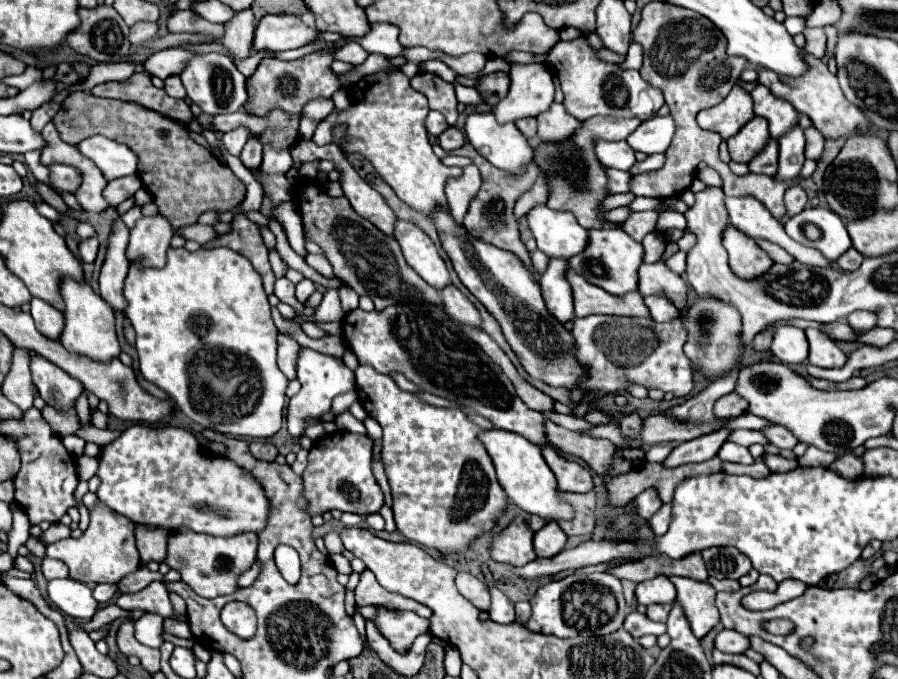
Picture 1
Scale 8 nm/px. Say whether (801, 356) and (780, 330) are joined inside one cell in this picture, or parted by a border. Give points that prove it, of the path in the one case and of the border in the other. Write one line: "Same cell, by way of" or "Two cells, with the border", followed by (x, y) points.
Same cell, by way of (795, 340)

